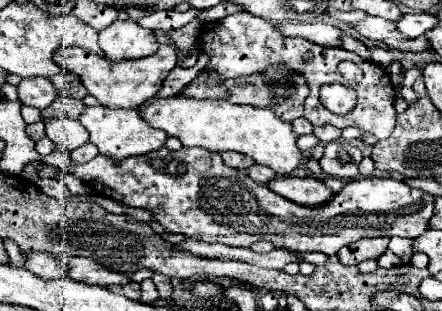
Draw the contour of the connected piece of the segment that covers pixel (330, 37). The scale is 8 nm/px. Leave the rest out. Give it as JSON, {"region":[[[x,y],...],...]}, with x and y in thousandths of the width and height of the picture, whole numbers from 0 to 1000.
{"region":[[[643,74],[629,80],[643,113],[688,119],[733,151],[774,151],[774,100],[738,74]]]}

